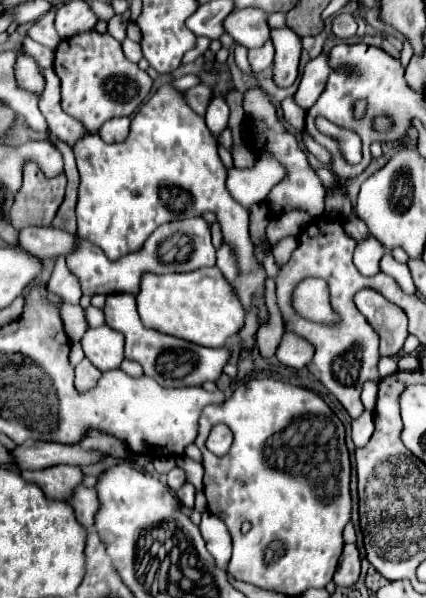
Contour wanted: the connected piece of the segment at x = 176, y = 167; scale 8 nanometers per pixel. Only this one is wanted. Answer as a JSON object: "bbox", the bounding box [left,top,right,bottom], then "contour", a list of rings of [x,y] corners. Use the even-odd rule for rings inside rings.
{"bbox":[74,84,266,320],"contour":[[[164,84],[158,92],[140,108],[140,112],[132,118],[130,134],[124,142],[106,144],[98,134],[86,134],[78,144],[74,144],[74,156],[80,170],[80,192],[78,192],[78,236],[82,240],[90,240],[92,244],[100,246],[110,260],[116,260],[124,254],[136,252],[142,248],[146,238],[160,226],[172,220],[190,218],[190,210],[199,210],[199,215],[213,212],[218,216],[218,222],[224,232],[224,240],[230,242],[236,250],[240,276],[232,284],[236,294],[246,310],[250,310],[252,302],[260,306],[260,320],[266,320],[266,306],[264,306],[264,278],[266,272],[254,260],[254,246],[248,234],[248,210],[240,206],[230,192],[226,190],[226,166],[218,156],[216,138],[206,128],[202,116],[198,116],[188,104],[184,92],[176,90],[172,84]]]}

